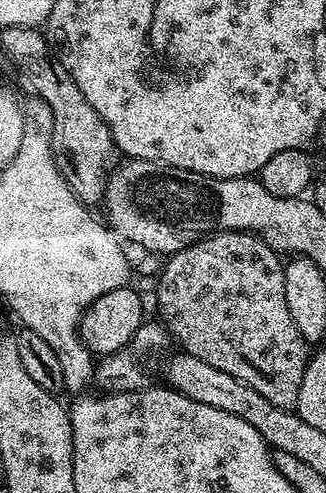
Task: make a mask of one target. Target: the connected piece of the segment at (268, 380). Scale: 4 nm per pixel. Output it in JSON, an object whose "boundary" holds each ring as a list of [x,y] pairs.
{"boundary":[[[216,232],[213,236],[206,236],[203,240],[197,240],[192,246],[184,250],[175,252],[173,256],[165,261],[162,273],[158,276],[158,312],[163,324],[166,325],[166,331],[170,333],[173,343],[179,349],[196,358],[200,362],[208,362],[208,366],[216,366],[216,370],[224,370],[224,374],[232,374],[232,378],[240,378],[256,394],[264,394],[272,406],[293,409],[298,403],[300,394],[300,378],[304,378],[306,361],[308,359],[307,341],[302,339],[300,330],[296,330],[296,322],[292,322],[292,314],[288,314],[288,301],[284,299],[284,264],[280,259],[279,253],[276,253],[252,232]]]}

